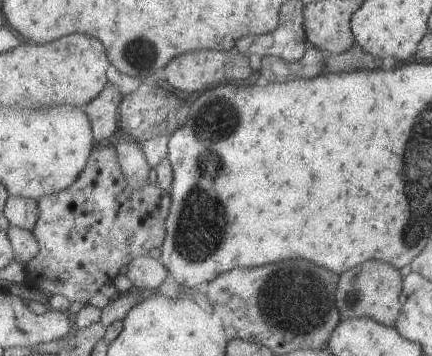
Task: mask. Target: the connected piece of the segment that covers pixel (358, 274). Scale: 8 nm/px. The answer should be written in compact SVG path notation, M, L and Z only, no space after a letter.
M369 260L340 275L336 289L336 304L341 319L366 317L394 327L402 303L400 295L403 287L403 277L398 269L381 260Z

